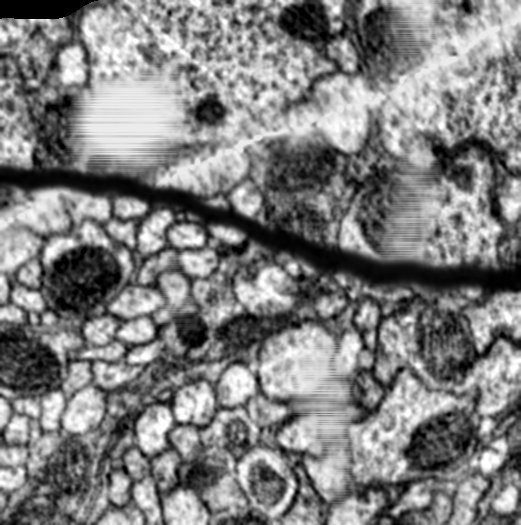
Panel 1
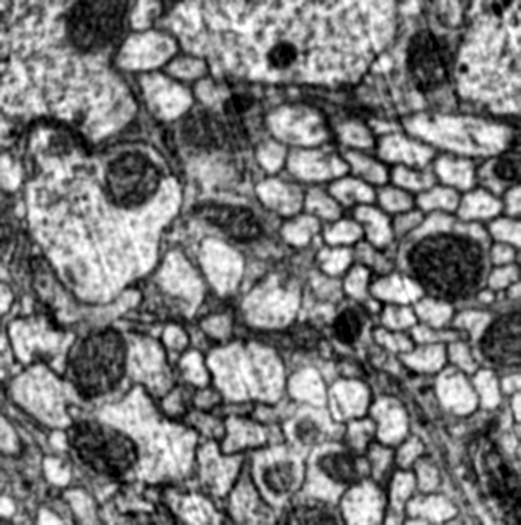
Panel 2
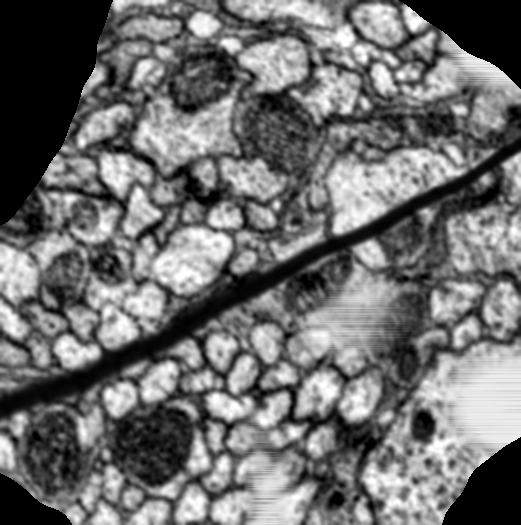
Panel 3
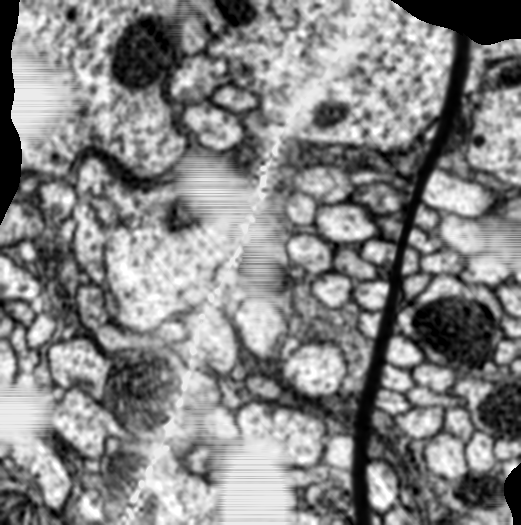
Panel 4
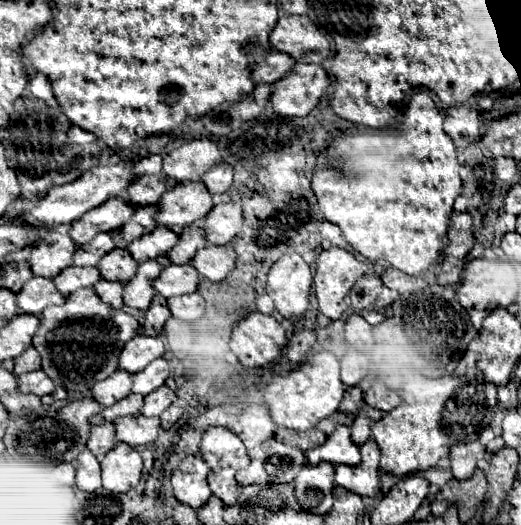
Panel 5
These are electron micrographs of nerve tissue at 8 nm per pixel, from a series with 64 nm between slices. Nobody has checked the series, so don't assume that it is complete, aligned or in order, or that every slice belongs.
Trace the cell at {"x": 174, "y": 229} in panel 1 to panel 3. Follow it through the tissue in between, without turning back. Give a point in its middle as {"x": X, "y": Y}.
{"x": 241, "y": 377}

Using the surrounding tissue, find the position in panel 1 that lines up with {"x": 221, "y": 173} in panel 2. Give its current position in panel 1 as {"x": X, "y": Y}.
{"x": 301, "y": 217}

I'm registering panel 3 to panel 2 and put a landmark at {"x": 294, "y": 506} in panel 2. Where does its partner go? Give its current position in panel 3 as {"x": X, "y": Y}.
{"x": 50, "y": 215}

